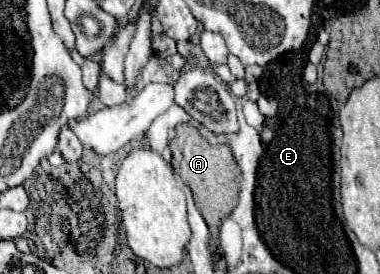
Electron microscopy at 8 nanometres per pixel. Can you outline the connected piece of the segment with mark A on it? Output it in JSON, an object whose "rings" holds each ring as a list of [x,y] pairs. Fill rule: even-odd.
{"rings":[[[181,125],[177,129],[177,137],[171,141],[171,153],[173,153],[173,167],[175,173],[181,177],[181,181],[191,187],[193,199],[197,209],[201,211],[203,219],[207,221],[209,229],[213,235],[217,235],[217,229],[225,217],[233,211],[237,205],[237,195],[239,195],[239,181],[241,181],[241,171],[233,161],[231,149],[227,145],[209,145],[197,129],[191,125]],[[225,185],[227,185],[227,201],[225,201]]]}

